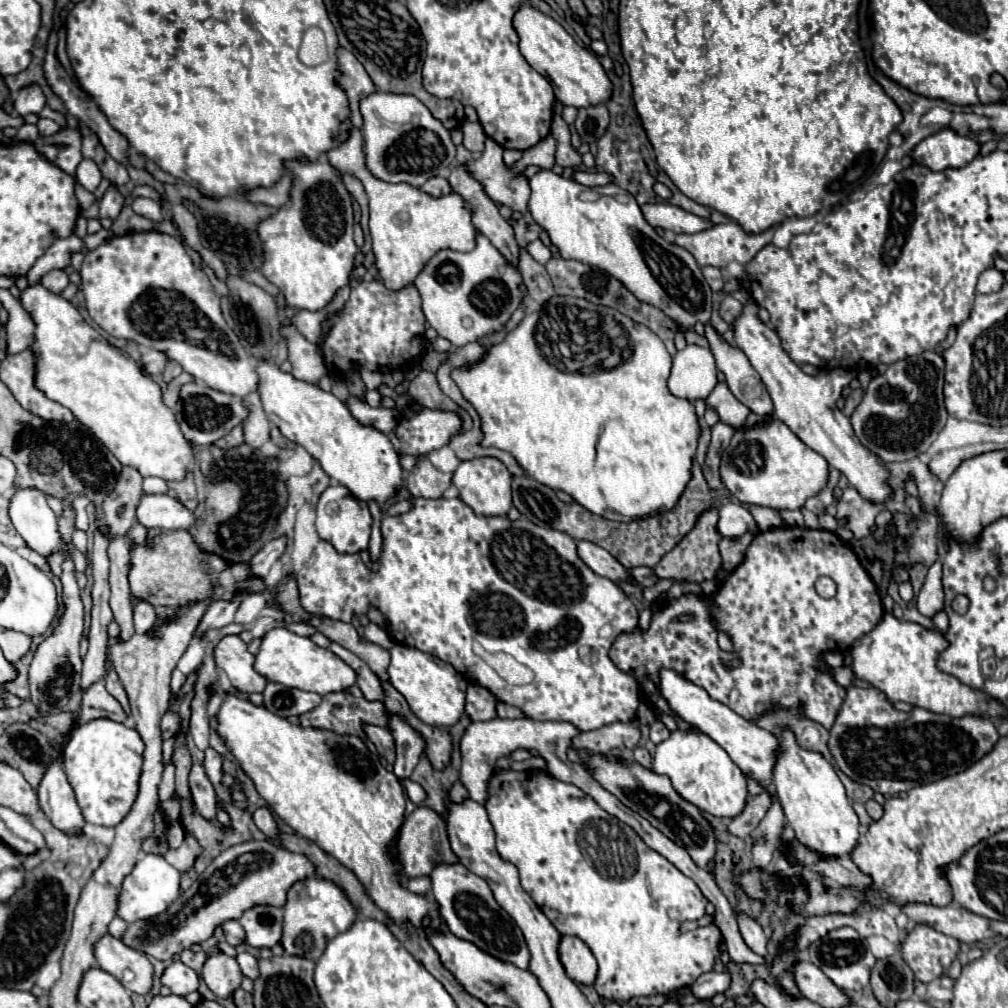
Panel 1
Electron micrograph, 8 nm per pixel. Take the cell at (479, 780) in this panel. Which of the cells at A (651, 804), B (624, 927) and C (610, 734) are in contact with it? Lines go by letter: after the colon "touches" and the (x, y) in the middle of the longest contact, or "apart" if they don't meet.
A: touches (633, 810)
B: touches (633, 830)
C: touches (573, 737)

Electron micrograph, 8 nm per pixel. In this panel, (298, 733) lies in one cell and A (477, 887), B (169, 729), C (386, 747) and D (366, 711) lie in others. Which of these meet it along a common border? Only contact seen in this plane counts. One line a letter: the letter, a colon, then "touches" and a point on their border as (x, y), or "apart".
A: touches (438, 907)
B: apart
C: touches (376, 749)
D: touches (333, 730)

